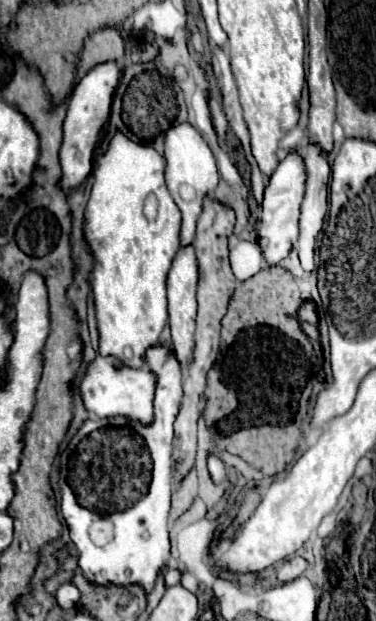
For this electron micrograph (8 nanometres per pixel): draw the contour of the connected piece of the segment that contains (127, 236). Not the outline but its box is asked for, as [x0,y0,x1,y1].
[85,133,181,369]

